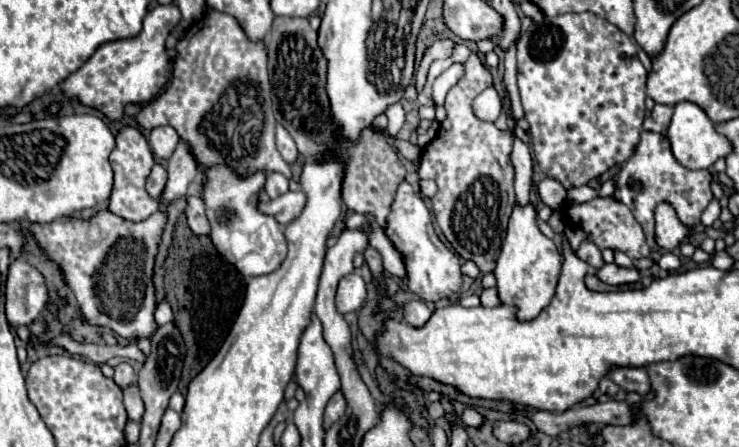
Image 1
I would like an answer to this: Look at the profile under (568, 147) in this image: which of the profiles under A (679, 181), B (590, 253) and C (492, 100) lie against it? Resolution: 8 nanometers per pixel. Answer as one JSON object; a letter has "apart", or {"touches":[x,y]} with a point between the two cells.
{"A":{"touches":[635,148]},"B":"apart","C":"apart"}

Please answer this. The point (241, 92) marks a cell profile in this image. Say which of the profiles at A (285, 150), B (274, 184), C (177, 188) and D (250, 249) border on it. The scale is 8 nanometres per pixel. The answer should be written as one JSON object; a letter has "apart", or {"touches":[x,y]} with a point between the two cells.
{"A":{"touches":[277,148]},"B":{"touches":[280,173]},"C":{"touches":[192,152]},"D":{"touches":[235,169]}}

